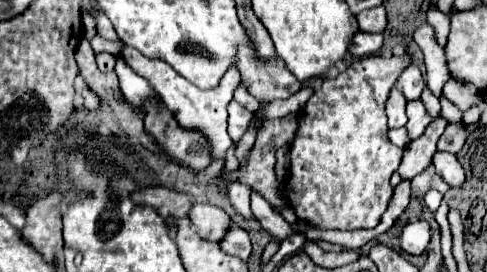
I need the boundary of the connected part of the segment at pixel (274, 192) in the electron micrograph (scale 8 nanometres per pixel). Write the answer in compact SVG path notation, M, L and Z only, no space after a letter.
M285 116L285 118L279 118L279 120L265 120L261 130L259 130L259 136L249 152L249 160L243 168L239 170L233 170L229 172L223 180L225 184L229 186L229 182L233 182L233 174L241 174L241 184L249 184L249 188L253 192L259 192L271 206L287 206L287 202L283 200L281 196L281 188L279 188L279 182L275 178L275 150L281 148L281 146L289 146L295 138L295 130L297 130L297 120L295 116Z

